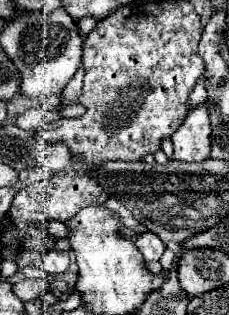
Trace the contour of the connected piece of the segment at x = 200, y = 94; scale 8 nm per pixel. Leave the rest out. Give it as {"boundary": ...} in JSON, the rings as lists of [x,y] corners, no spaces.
{"boundary":[[[200,76],[200,80],[196,82],[194,90],[190,92],[190,106],[192,106],[192,108],[194,108],[194,106],[198,106],[198,104],[202,104],[202,102],[208,98],[208,92],[206,92],[206,84],[208,84],[206,76]]]}

